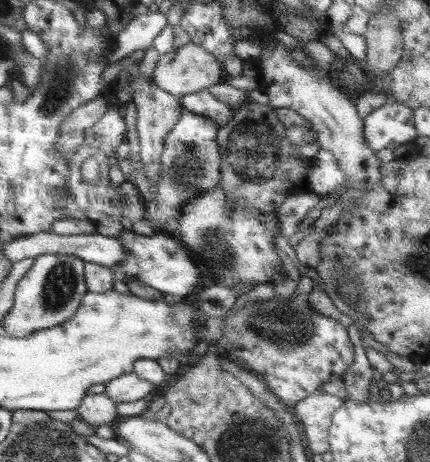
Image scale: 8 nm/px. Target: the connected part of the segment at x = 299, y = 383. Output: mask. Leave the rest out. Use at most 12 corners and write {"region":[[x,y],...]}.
{"region":[[306,291],[246,302],[223,322],[221,358],[289,409],[355,349]]}

